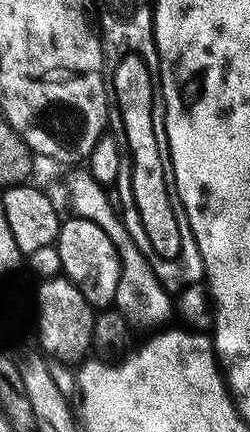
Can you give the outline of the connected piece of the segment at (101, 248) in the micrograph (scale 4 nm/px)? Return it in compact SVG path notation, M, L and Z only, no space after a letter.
M68 216L60 223L60 234L55 243L58 256L62 256L62 274L82 292L84 299L93 308L108 308L116 301L120 279L120 255L112 247L112 241L94 224L85 218Z

